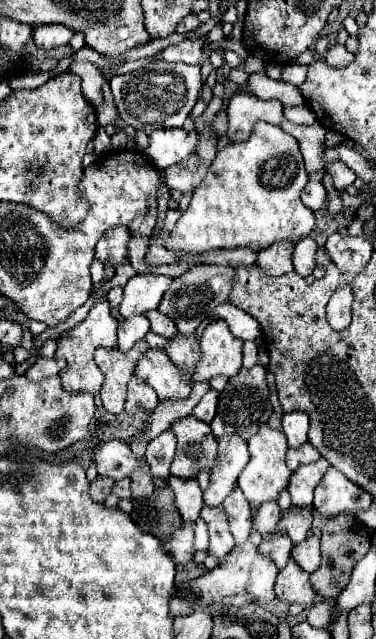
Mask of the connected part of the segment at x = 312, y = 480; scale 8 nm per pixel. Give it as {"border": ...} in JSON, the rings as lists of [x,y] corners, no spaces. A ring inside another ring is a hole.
{"border":[[[319,458],[317,462],[299,466],[293,474],[291,474],[291,482],[289,482],[289,492],[291,492],[291,502],[293,506],[311,506],[313,502],[313,490],[319,484],[319,480],[323,478],[323,474],[327,472],[329,462],[325,458]]]}

